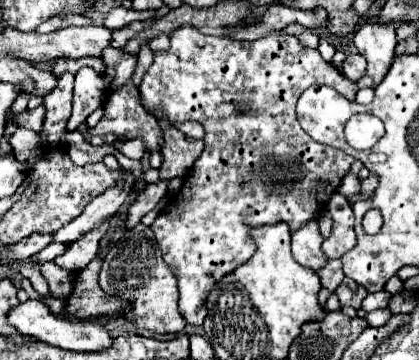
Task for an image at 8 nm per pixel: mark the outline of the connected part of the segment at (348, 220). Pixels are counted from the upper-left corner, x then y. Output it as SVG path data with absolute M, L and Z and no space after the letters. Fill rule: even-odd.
M335 192L330 198L326 209L331 212L333 218L333 230L331 236L323 242L323 252L329 260L341 258L349 248L357 244L355 230L353 230L353 211L347 199Z

